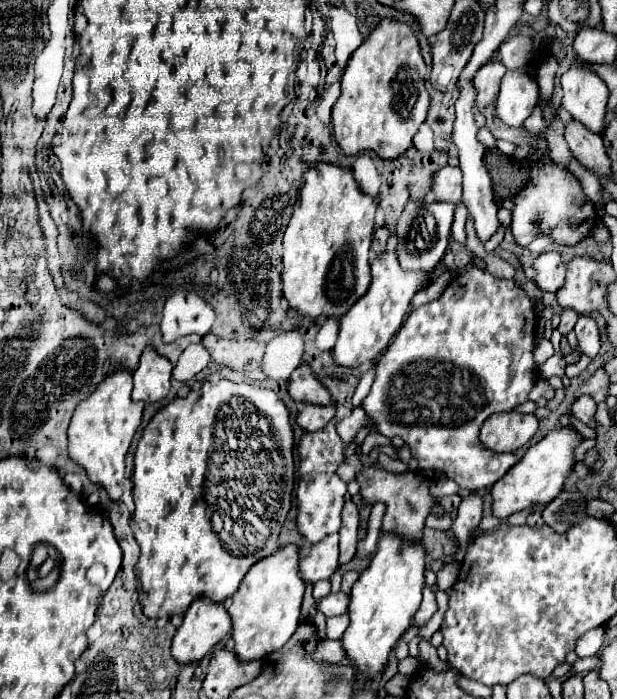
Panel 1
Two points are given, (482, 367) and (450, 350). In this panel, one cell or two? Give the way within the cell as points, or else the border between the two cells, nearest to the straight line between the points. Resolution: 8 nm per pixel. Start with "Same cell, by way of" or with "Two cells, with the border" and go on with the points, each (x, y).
Same cell, by way of (466, 357)

